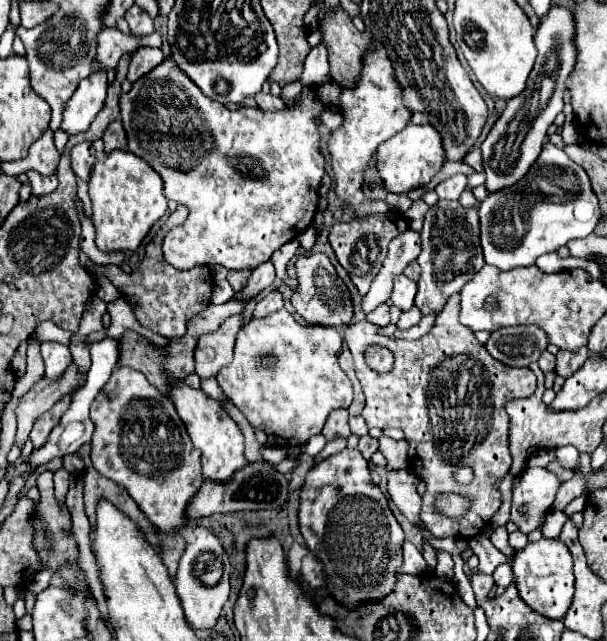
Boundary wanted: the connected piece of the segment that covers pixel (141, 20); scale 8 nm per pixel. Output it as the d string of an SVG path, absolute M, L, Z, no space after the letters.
M131 6L127 12L125 12L125 20L129 22L129 30L133 36L145 36L145 34L151 34L155 32L153 28L153 20L149 18L147 12L143 12L139 6Z

